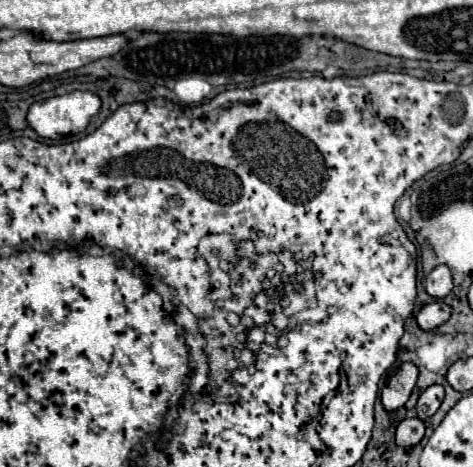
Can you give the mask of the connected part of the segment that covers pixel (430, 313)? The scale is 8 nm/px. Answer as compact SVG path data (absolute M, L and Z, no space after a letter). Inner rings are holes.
M432 302L432 304L426 304L418 312L416 320L418 320L418 324L420 324L422 330L436 330L438 326L442 326L450 318L450 314L452 314L452 308L448 304L444 304L444 302Z

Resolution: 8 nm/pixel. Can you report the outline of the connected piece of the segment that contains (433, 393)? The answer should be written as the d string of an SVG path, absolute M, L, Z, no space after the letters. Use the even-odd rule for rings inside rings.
M434 384L430 388L426 388L420 398L418 398L418 404L416 404L416 412L418 412L418 418L420 420L428 420L442 404L444 400L444 388L440 384Z

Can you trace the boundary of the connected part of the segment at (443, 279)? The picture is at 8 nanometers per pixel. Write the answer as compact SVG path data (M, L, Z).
M436 266L428 276L426 276L426 292L432 298L446 298L452 292L452 274L448 266Z

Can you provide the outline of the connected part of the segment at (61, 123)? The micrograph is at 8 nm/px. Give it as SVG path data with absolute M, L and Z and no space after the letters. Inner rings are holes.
M70 92L34 102L28 112L28 124L38 136L60 140L62 136L84 132L100 106L102 102L94 92Z

